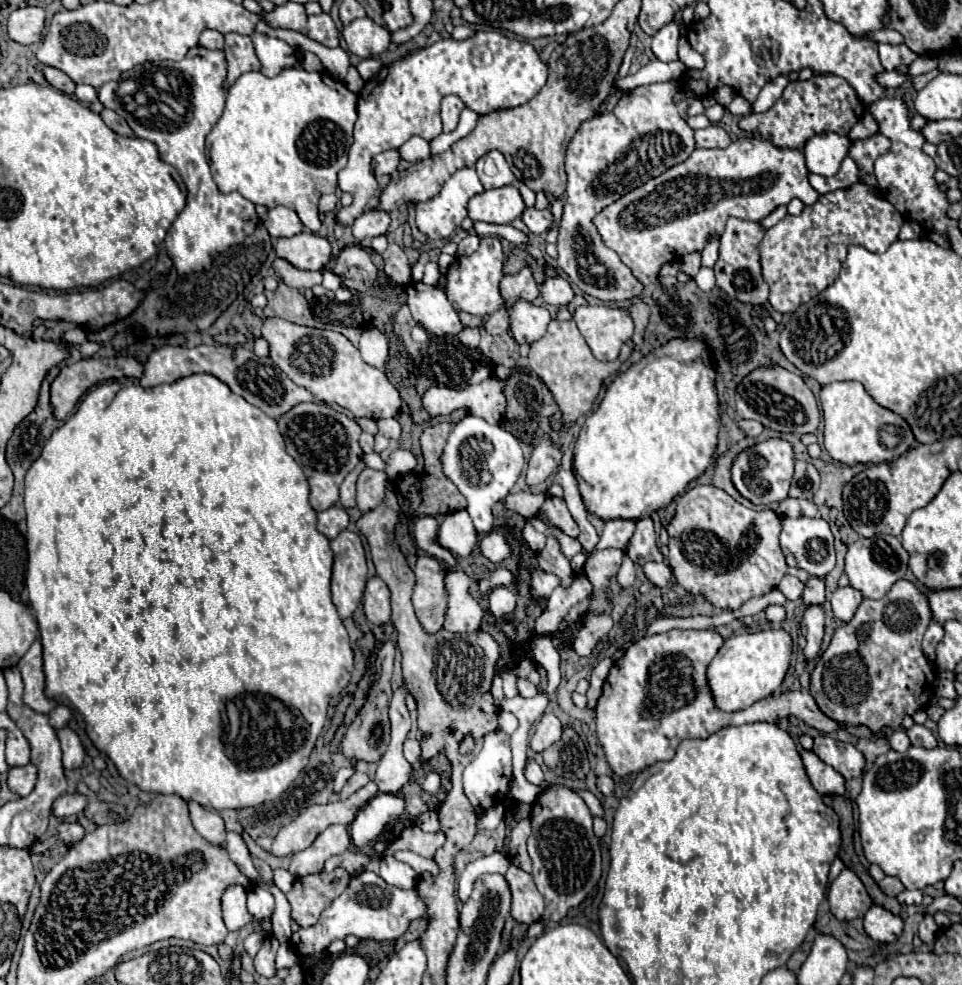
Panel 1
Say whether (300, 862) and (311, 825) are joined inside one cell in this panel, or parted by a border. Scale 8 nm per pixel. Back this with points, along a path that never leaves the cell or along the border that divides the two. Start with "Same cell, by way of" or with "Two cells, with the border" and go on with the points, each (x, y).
Two cells, with the border (290, 858), (295, 853), (310, 847), (317, 838), (317, 835), (327, 829), (329, 825), (341, 824), (349, 827)

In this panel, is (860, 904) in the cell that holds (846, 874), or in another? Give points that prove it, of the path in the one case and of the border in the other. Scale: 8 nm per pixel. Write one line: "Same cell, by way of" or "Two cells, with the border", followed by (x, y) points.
Same cell, by way of (845, 893)

